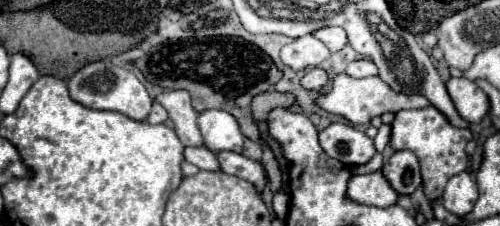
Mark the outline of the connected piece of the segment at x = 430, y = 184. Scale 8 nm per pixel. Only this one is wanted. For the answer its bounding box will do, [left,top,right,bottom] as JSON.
[390,106,472,200]

